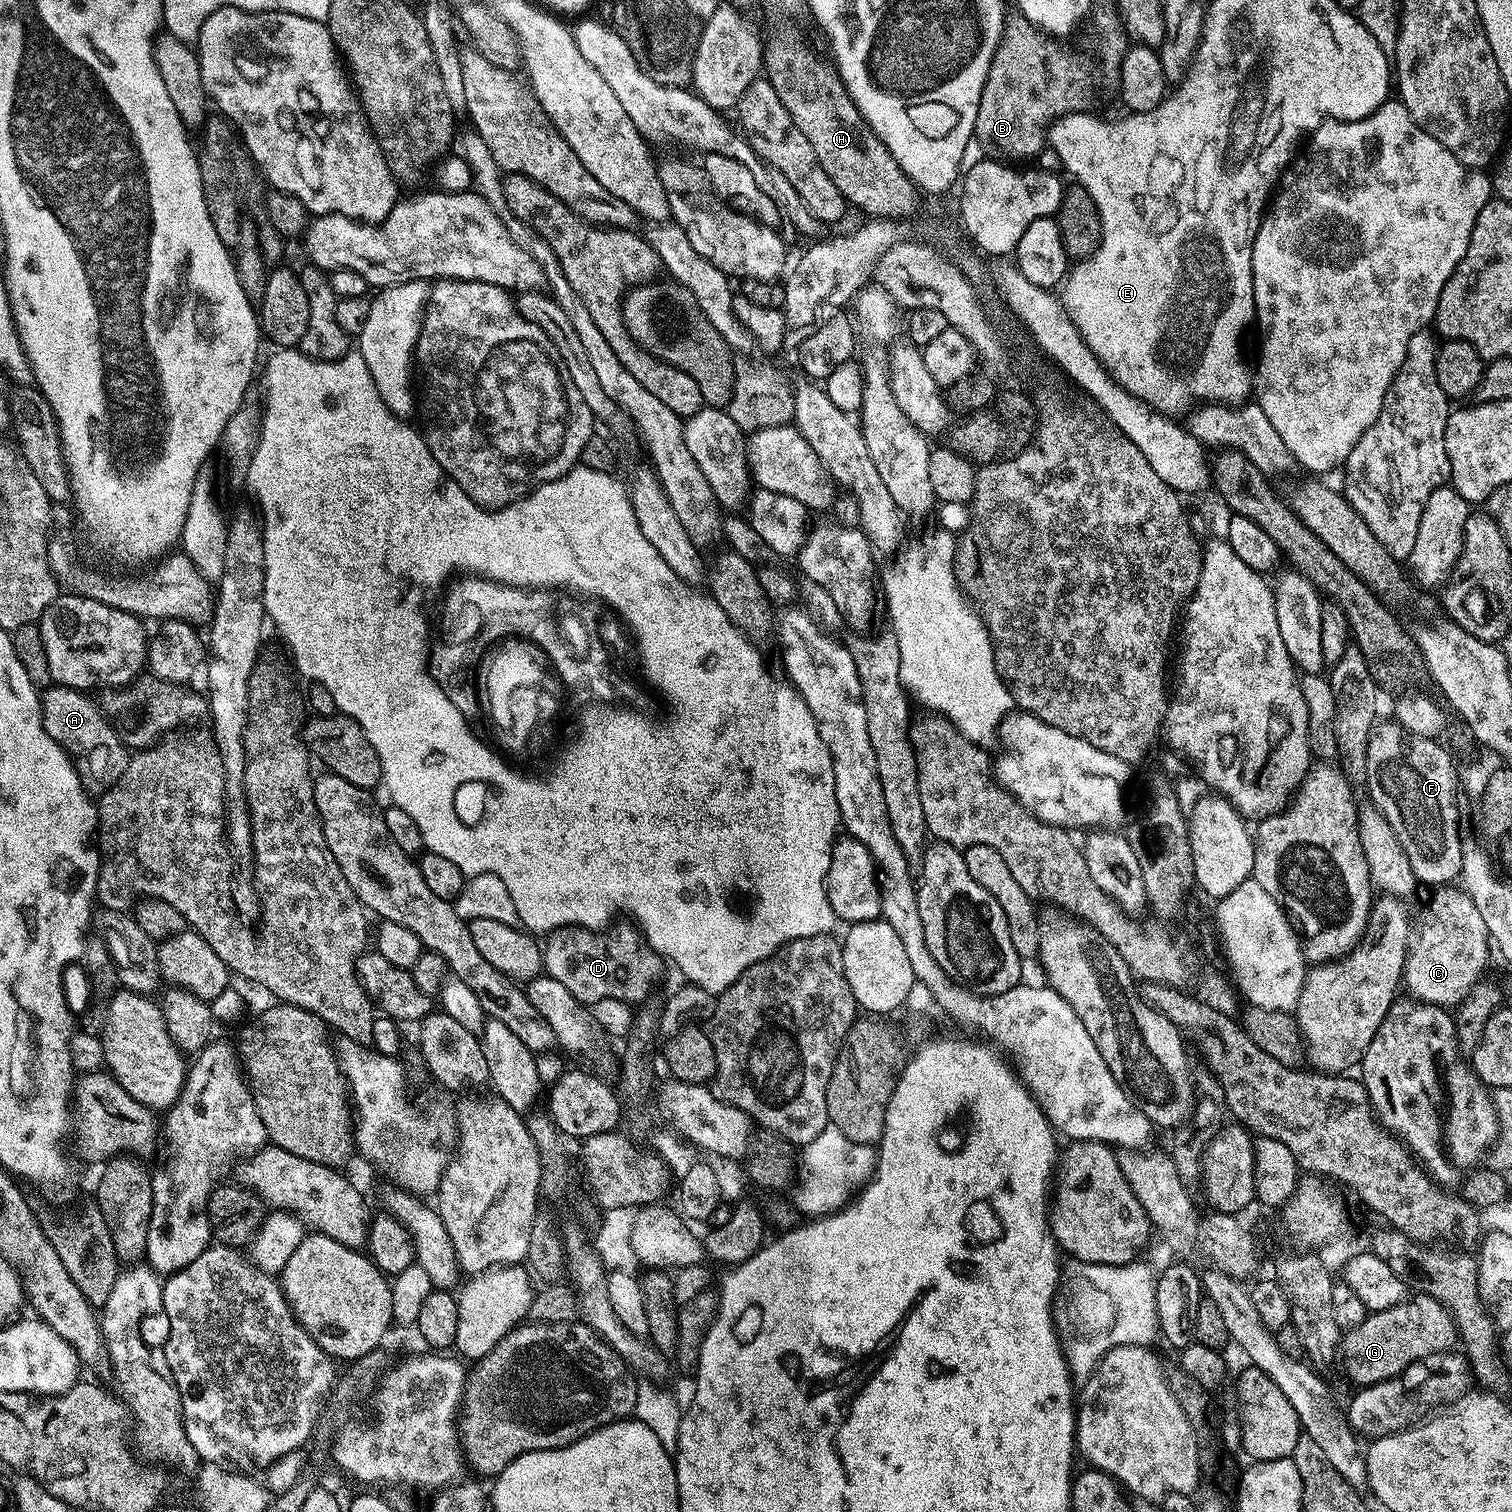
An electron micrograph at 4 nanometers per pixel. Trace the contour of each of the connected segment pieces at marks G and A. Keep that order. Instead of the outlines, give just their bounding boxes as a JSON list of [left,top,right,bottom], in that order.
[[1340,1294,1457,1386],[40,683,130,789]]

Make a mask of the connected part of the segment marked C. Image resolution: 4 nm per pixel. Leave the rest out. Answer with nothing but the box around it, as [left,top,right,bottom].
[1402,886,1490,1010]

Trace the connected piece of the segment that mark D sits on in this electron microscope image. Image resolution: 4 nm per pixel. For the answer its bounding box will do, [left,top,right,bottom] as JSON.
[542,923,662,1006]

